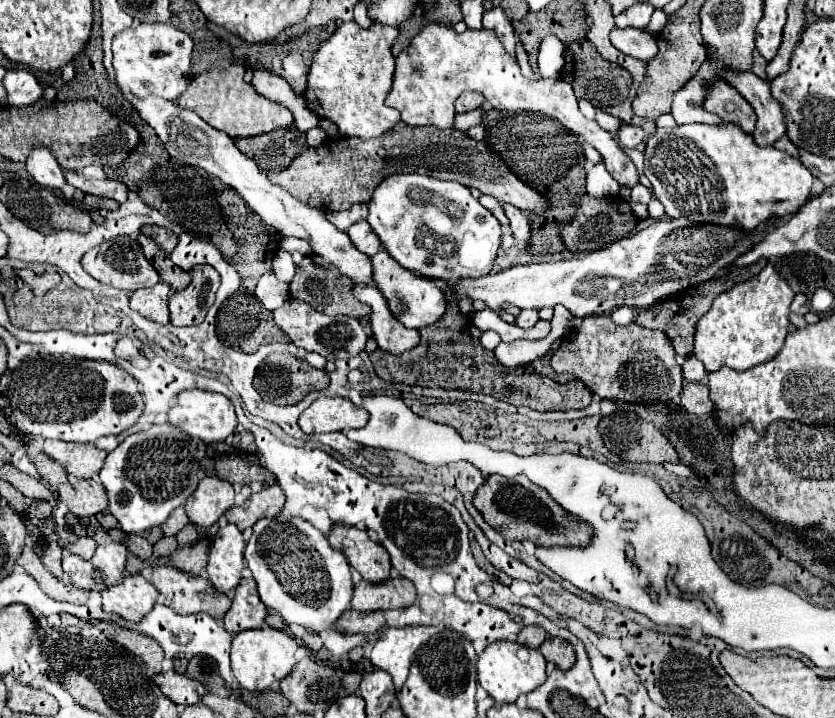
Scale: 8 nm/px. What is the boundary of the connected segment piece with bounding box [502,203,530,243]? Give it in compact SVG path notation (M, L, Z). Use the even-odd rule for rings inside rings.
M504 203L502 207L504 207L504 213L506 213L508 221L510 221L510 229L512 229L514 239L520 241L520 243L526 243L530 239L530 223L528 223L526 213L520 211L514 205L508 205L508 203Z

